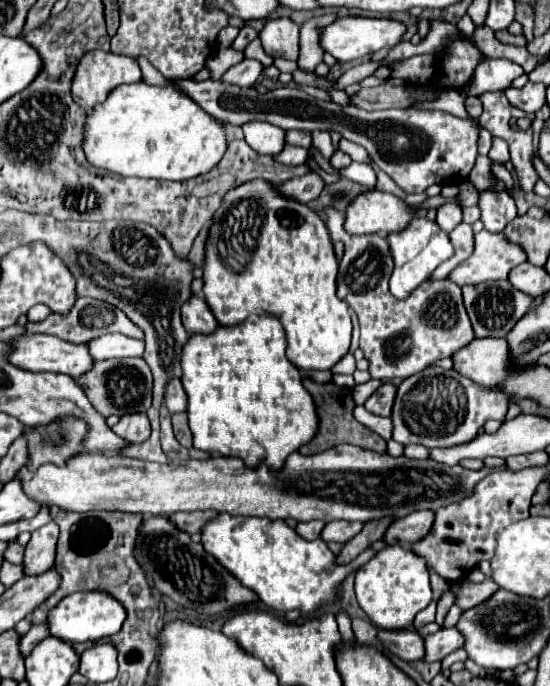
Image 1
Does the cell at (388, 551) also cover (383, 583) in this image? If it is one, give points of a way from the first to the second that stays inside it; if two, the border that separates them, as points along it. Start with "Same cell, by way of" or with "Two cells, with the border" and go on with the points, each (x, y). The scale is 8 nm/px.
Same cell, by way of (388, 569)

